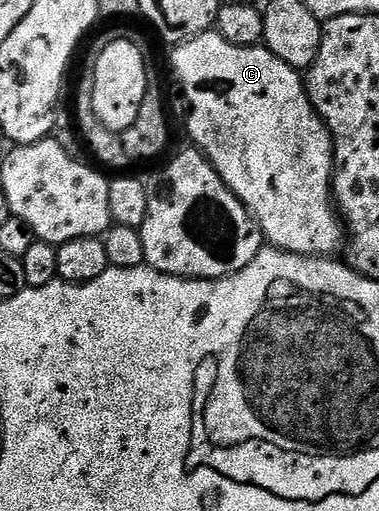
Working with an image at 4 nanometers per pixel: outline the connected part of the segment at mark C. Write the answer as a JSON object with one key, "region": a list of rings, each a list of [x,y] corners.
{"region":[[[215,30],[177,44],[171,51],[172,68],[192,107],[188,112],[191,143],[203,152],[226,186],[245,204],[260,225],[265,241],[271,247],[299,256],[331,257],[346,236],[332,195],[332,136],[310,102],[301,73],[279,60],[267,46],[234,46]]]}

